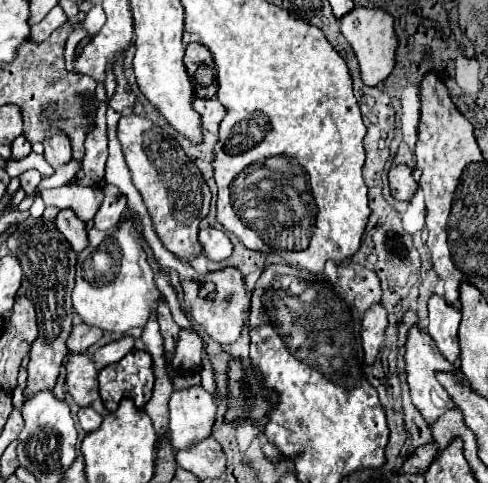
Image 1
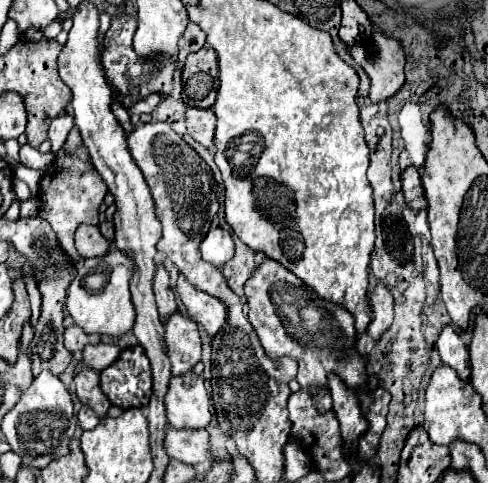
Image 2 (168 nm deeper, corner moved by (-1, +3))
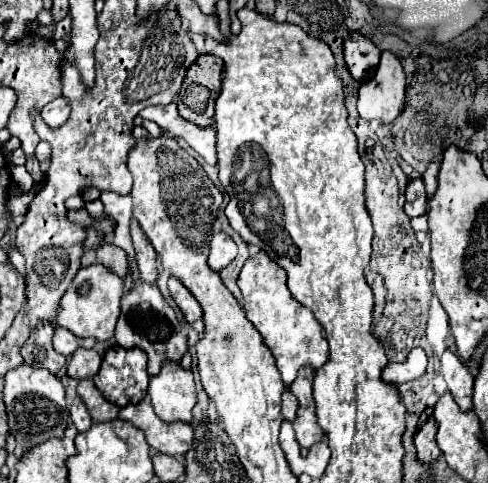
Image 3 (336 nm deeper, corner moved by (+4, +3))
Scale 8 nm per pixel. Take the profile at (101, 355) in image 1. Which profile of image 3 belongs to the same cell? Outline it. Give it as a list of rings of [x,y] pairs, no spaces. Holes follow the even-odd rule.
[[[77,349],[69,363],[67,363],[67,375],[73,379],[91,379],[101,367],[101,355],[93,349]]]

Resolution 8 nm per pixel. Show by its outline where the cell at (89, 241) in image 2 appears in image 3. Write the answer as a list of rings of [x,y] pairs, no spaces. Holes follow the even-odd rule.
[[[109,243],[101,245],[97,249],[97,263],[105,265],[121,279],[125,279],[125,275],[127,275],[127,253],[117,245],[109,245]]]

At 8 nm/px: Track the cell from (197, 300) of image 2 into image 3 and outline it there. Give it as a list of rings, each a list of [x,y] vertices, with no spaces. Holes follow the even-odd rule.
[[[169,277],[169,291],[171,291],[171,297],[175,299],[177,307],[185,315],[187,323],[197,333],[203,333],[203,327],[205,327],[203,325],[203,313],[201,313],[201,305],[195,301],[195,297],[185,289],[185,285],[177,277]]]

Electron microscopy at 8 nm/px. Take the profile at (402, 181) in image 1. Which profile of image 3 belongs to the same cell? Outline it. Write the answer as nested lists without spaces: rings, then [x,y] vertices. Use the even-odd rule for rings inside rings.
[[[413,179],[405,191],[405,213],[407,217],[421,217],[427,211],[427,193],[421,179]]]

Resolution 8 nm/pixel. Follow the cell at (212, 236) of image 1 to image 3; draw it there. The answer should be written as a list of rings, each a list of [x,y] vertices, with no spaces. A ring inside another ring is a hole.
[[[215,233],[213,241],[211,241],[211,251],[209,251],[209,267],[213,271],[221,271],[223,267],[227,267],[233,259],[237,257],[237,245],[235,241],[227,235],[227,233]]]

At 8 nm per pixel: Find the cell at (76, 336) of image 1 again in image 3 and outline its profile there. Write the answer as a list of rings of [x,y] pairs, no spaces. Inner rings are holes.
[[[57,327],[55,329],[55,335],[53,335],[53,349],[65,357],[73,355],[79,347],[87,347],[91,349],[95,345],[95,339],[81,339],[81,337],[75,337],[73,333],[69,333],[67,329],[61,329]]]

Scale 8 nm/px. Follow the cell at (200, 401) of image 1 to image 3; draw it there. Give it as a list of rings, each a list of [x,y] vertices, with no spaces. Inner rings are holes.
[[[167,361],[163,369],[151,377],[149,391],[155,413],[163,421],[187,421],[191,423],[193,407],[197,403],[197,391],[193,373],[183,369],[175,361]]]

